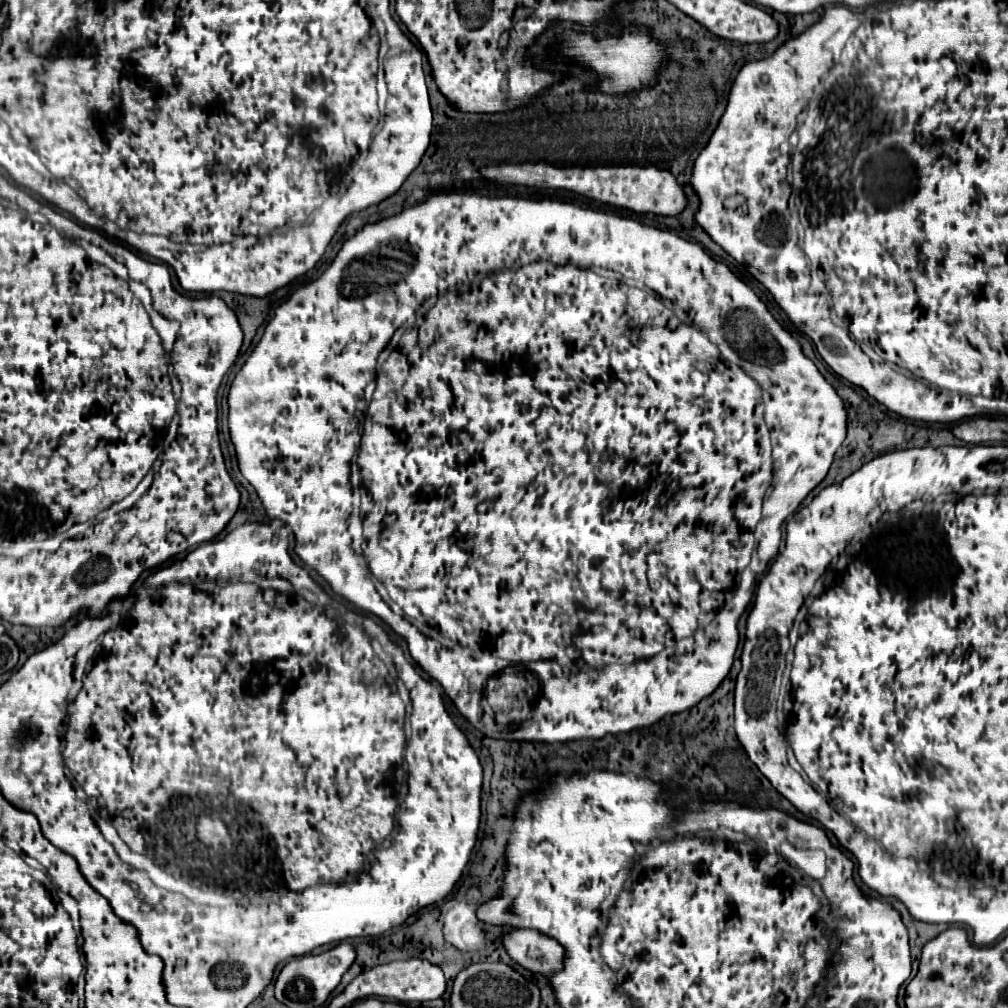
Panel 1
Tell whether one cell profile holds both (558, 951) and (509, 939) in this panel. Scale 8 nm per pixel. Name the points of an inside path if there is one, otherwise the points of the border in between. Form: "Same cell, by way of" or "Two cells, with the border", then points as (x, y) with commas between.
Same cell, by way of (542, 944)

